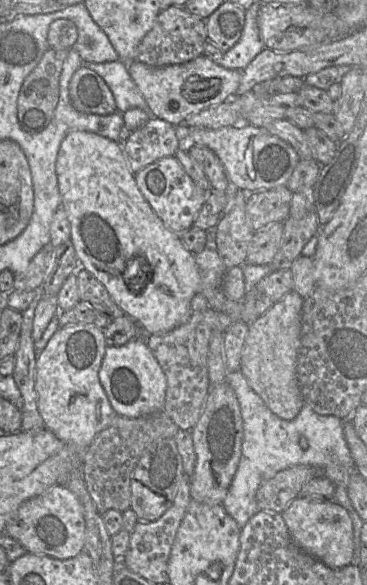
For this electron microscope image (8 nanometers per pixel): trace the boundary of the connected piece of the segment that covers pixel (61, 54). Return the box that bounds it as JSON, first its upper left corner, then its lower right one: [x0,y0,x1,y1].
[17,49,69,134]

